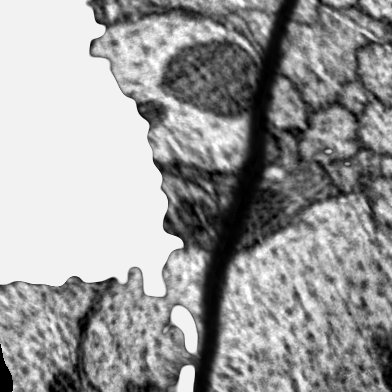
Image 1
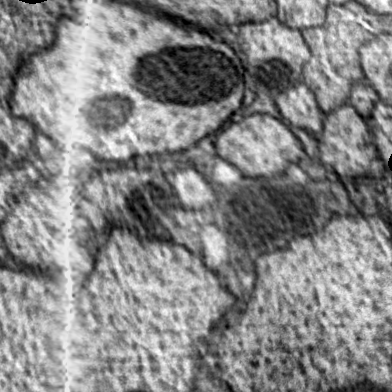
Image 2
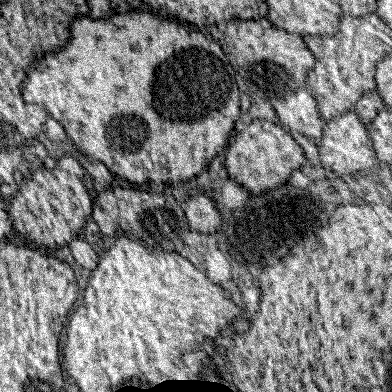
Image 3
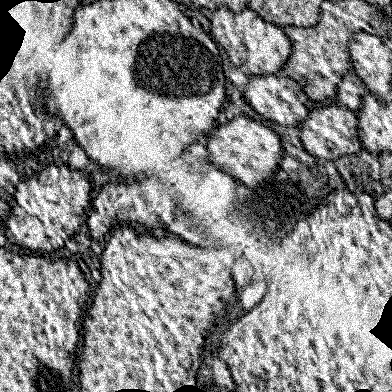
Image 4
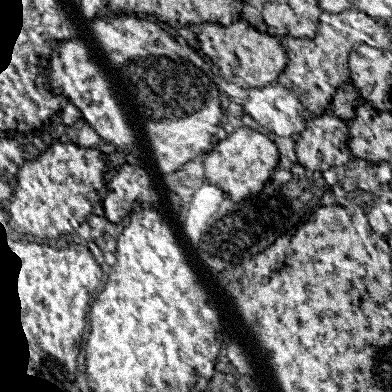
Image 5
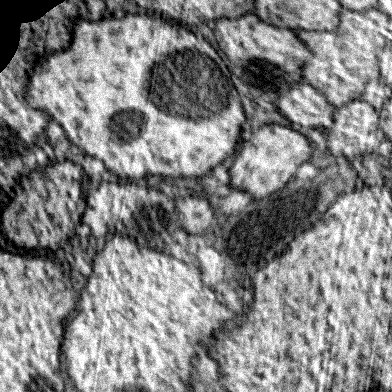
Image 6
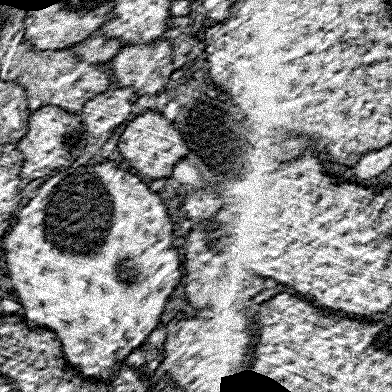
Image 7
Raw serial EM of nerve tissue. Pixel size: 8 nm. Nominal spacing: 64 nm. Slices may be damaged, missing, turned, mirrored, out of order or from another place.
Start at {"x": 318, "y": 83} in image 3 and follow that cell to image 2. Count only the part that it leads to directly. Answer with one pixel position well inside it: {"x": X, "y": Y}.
{"x": 333, "y": 60}

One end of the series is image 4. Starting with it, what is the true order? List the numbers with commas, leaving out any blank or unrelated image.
4, 5, 7, 1, 6, 2, 3

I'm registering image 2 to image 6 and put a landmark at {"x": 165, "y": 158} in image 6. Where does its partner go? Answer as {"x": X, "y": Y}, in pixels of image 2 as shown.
{"x": 150, "y": 136}

